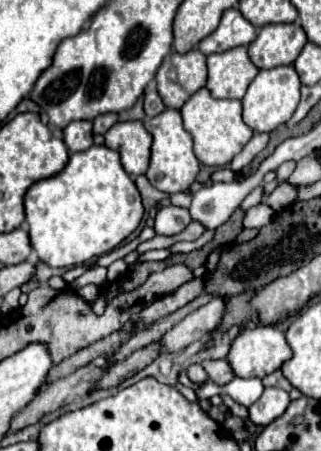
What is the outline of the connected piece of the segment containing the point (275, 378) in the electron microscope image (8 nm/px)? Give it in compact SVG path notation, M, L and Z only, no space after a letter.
M274 371L274 373L270 373L268 377L264 377L262 383L264 383L264 387L280 387L280 389L284 389L284 391L290 391L290 389L292 389L290 383L284 379L284 375L282 375L280 371Z

